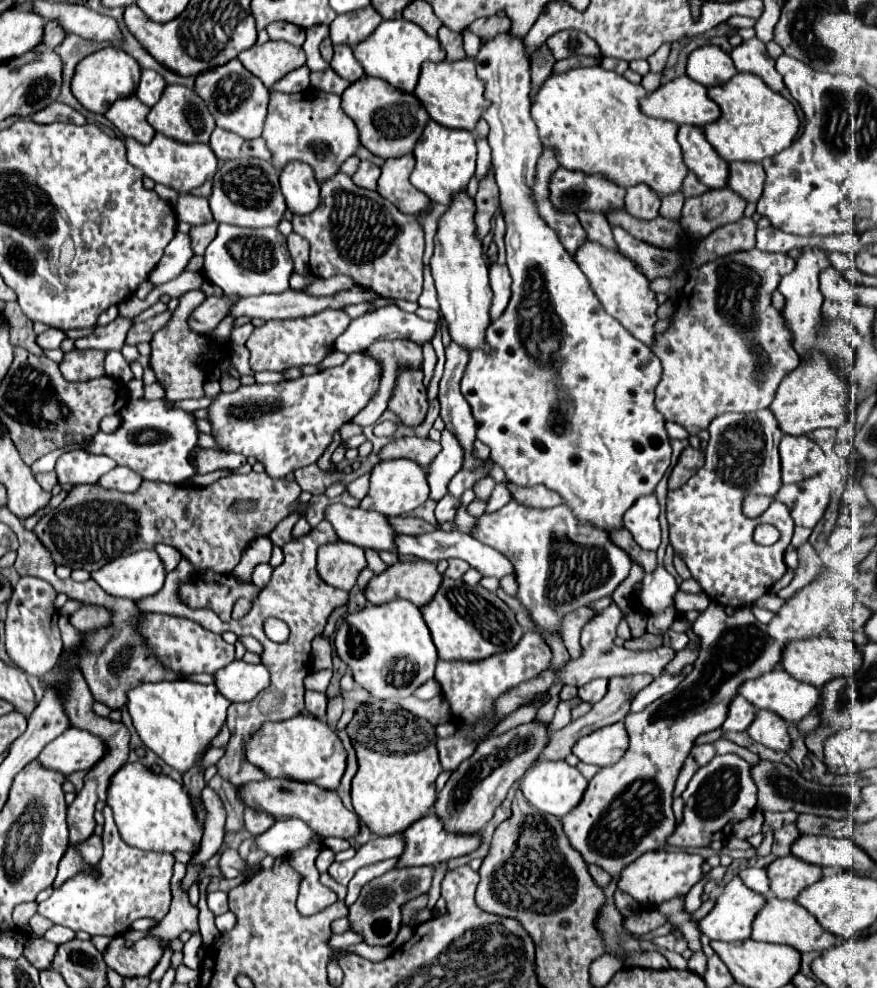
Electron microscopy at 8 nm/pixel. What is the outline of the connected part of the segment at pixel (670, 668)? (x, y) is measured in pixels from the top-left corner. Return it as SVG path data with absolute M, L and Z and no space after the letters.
M689 644L683 652L677 652L677 656L665 666L663 674L679 674L687 664L691 664L693 660L697 660L697 650Z

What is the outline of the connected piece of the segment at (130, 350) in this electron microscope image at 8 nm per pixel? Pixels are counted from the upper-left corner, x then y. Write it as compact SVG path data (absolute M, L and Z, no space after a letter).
M124 345L121 353L129 364L133 361L147 361L147 367L149 367L149 358L141 356L136 346Z

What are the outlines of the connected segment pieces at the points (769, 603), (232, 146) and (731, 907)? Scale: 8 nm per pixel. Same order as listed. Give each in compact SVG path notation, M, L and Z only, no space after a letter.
M767 592L767 594L763 594L763 598L759 598L757 602L755 602L755 606L759 606L759 608L767 608L767 610L771 610L771 612L779 612L779 608L785 604L785 600L781 600L777 594L773 594L773 592Z
M215 128L213 134L211 134L211 150L215 152L215 156L221 160L221 162L227 162L227 160L237 160L241 156L241 144L243 144L243 138L233 134L233 132L227 132L223 128Z
M735 876L719 894L715 908L699 922L699 928L711 940L747 940L751 938L753 920L765 904L763 894L753 892Z

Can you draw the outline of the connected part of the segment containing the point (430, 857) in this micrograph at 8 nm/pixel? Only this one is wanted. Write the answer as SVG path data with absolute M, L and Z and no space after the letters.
M429 814L425 818L421 818L419 822L415 822L413 826L409 826L405 832L401 832L403 838L403 854L399 856L397 868L411 868L411 866L435 866L441 862L447 862L451 858L463 856L473 852L479 846L479 834L473 836L461 836L461 834L449 834L445 832L441 820L435 814Z

